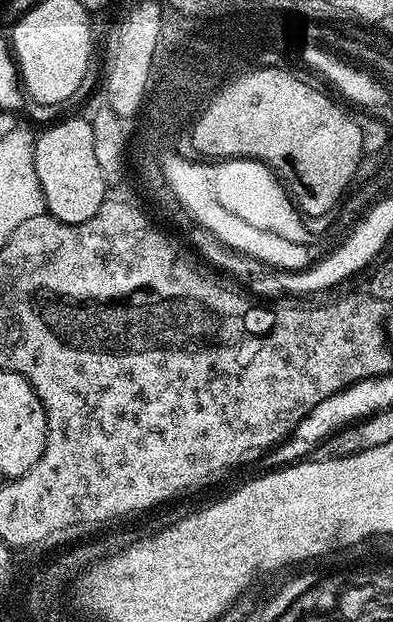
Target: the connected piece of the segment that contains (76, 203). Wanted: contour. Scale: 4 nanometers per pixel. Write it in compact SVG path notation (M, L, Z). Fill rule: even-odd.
M66 117L53 125L47 126L43 135L39 134L34 141L34 164L36 165L36 177L40 181L42 201L45 210L65 223L79 223L88 221L100 209L100 205L108 198L108 181L100 173L100 165L96 161L96 152L92 146L92 125L90 119L74 119Z

